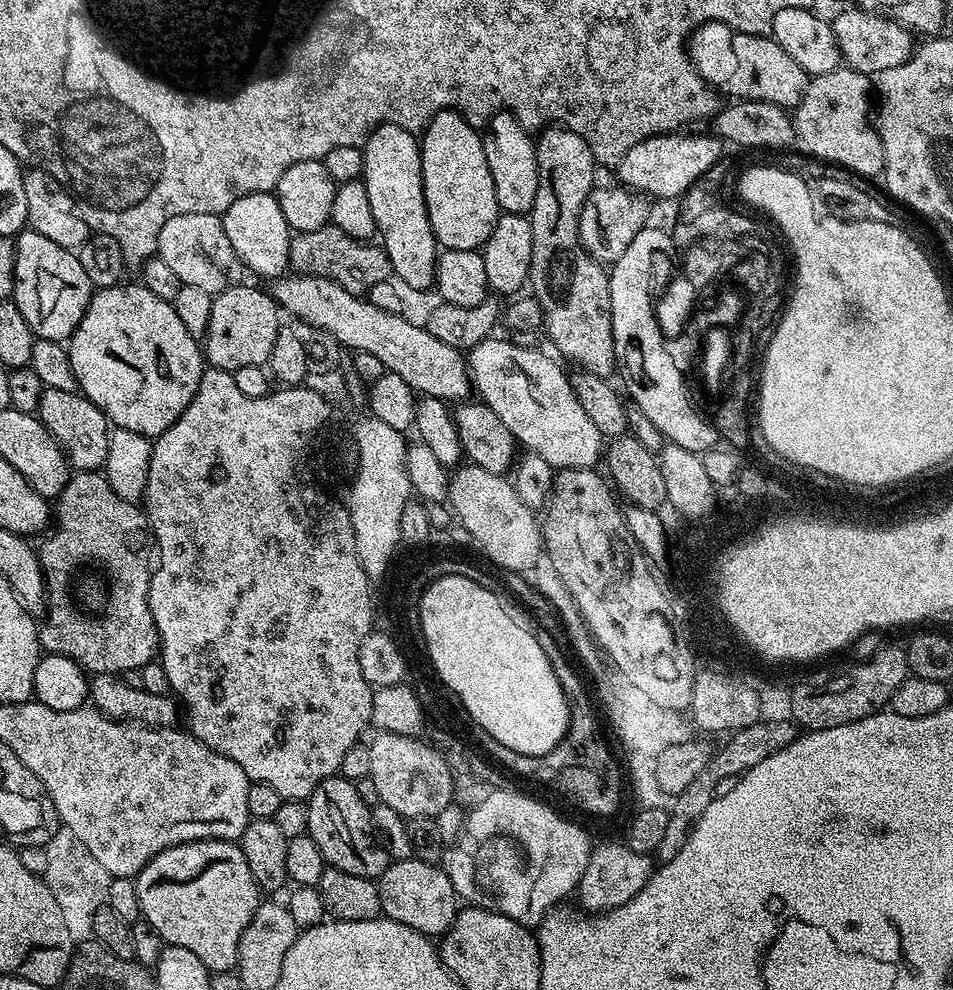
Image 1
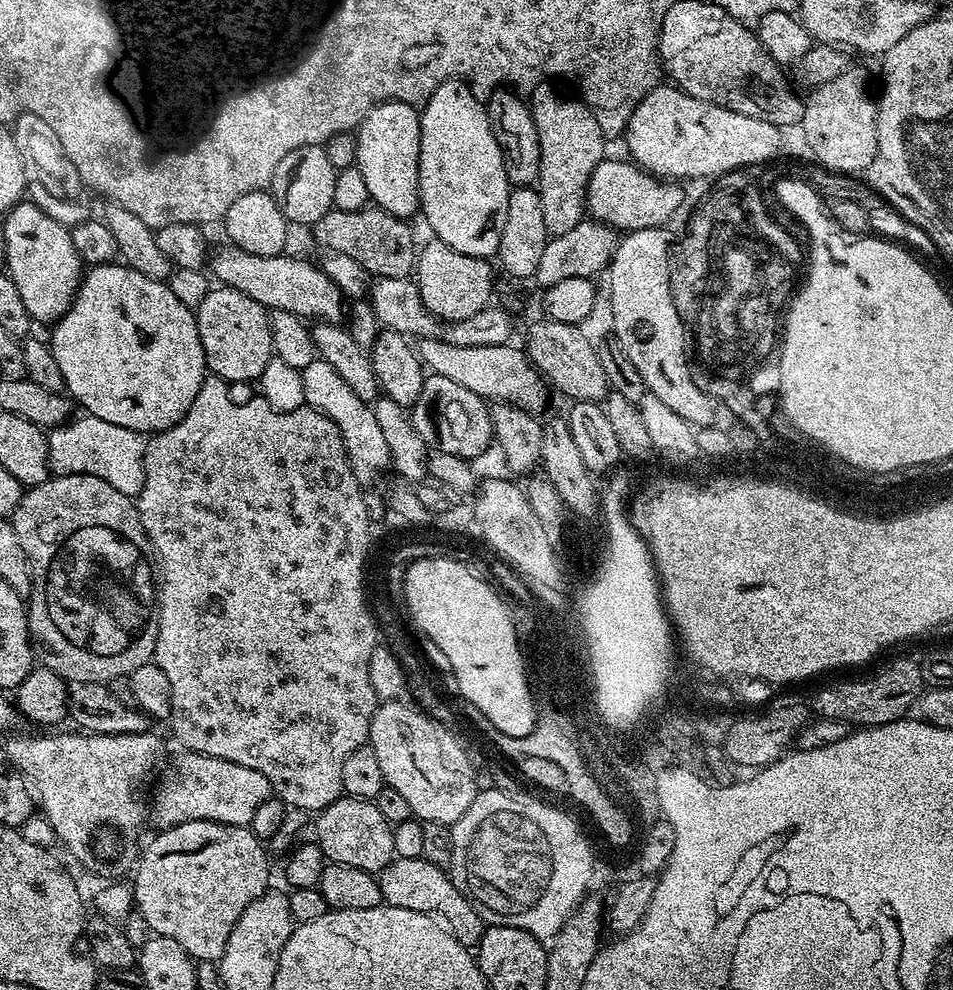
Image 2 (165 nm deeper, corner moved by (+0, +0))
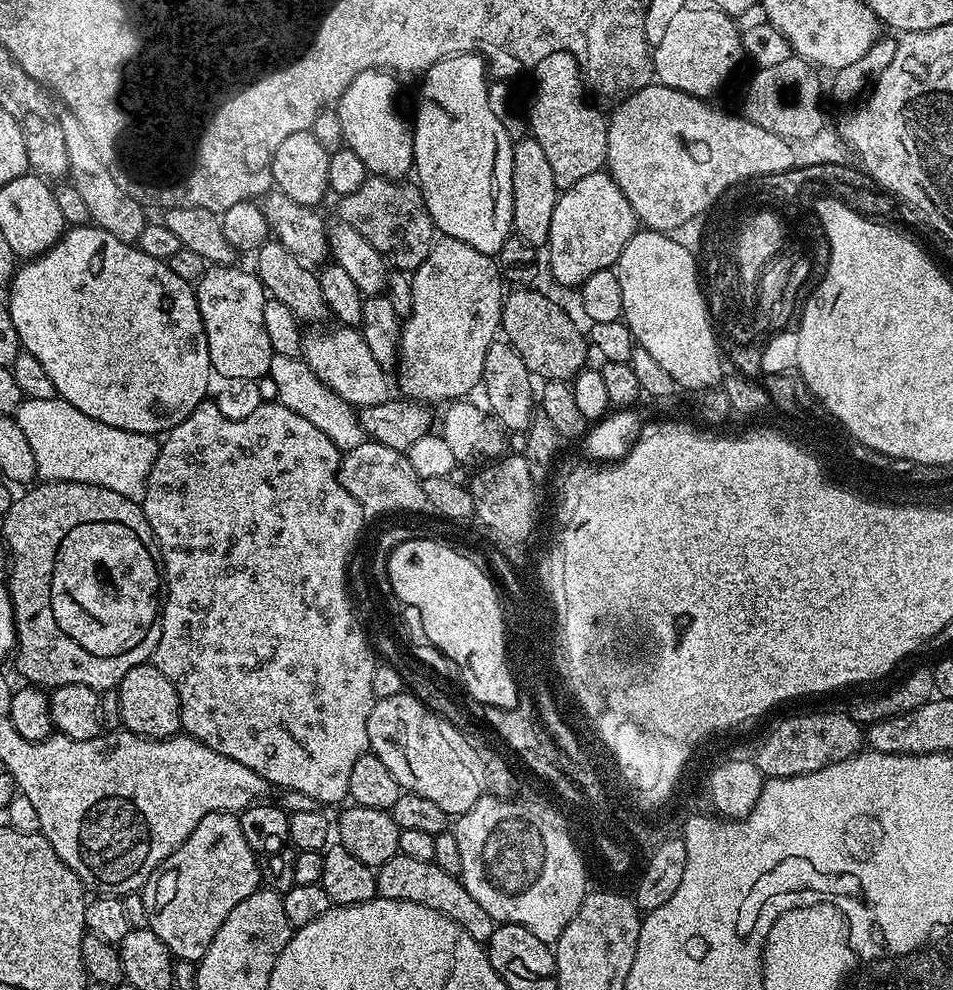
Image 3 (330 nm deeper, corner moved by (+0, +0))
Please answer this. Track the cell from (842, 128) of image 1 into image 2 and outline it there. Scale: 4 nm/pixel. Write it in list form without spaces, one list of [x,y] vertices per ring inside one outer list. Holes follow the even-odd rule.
[[[850,66],[838,78],[830,78],[822,86],[811,89],[804,100],[804,140],[810,146],[811,154],[817,155],[828,164],[833,164],[843,174],[849,172],[863,173],[872,165],[872,159],[876,157],[878,146],[878,130],[876,129],[877,101],[874,99],[874,92],[868,89],[868,76],[862,69]]]

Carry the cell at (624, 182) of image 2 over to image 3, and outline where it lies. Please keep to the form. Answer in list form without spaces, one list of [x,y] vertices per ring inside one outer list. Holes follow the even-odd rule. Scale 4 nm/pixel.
[[[604,170],[586,174],[586,178],[574,182],[574,186],[563,189],[557,195],[546,245],[548,268],[562,287],[579,289],[590,274],[612,268],[626,242],[637,231],[634,210],[614,178]]]

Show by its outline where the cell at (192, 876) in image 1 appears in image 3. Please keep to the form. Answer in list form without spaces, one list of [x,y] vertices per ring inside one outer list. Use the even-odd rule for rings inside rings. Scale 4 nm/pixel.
[[[206,814],[206,818],[194,826],[190,838],[167,856],[145,882],[142,895],[148,915],[146,926],[162,938],[175,959],[199,962],[206,950],[210,950],[218,926],[226,922],[226,914],[230,914],[242,898],[250,898],[261,884],[258,856],[242,834],[239,815]]]

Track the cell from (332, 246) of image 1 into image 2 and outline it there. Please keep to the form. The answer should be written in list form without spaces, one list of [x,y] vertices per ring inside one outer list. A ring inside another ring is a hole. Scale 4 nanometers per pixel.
[[[375,206],[358,210],[333,208],[311,225],[310,232],[316,235],[317,242],[324,250],[347,254],[373,277],[402,278],[413,275],[418,255],[418,240],[416,244],[410,225],[408,220],[400,220],[394,214]]]

